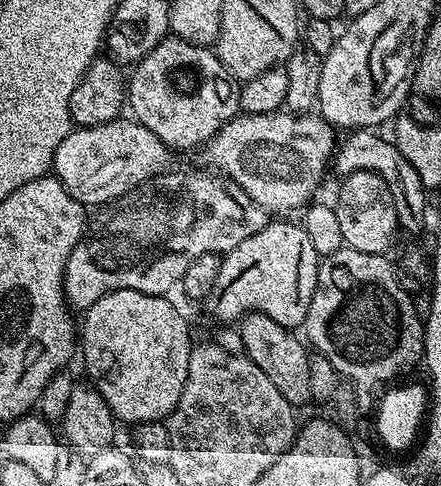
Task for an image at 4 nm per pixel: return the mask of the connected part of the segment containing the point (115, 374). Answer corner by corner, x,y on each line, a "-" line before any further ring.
114,290
98,298
83,316
78,344
82,352
84,348
87,379
102,394
113,416
128,426
167,421
182,398
194,347
179,310
164,296

